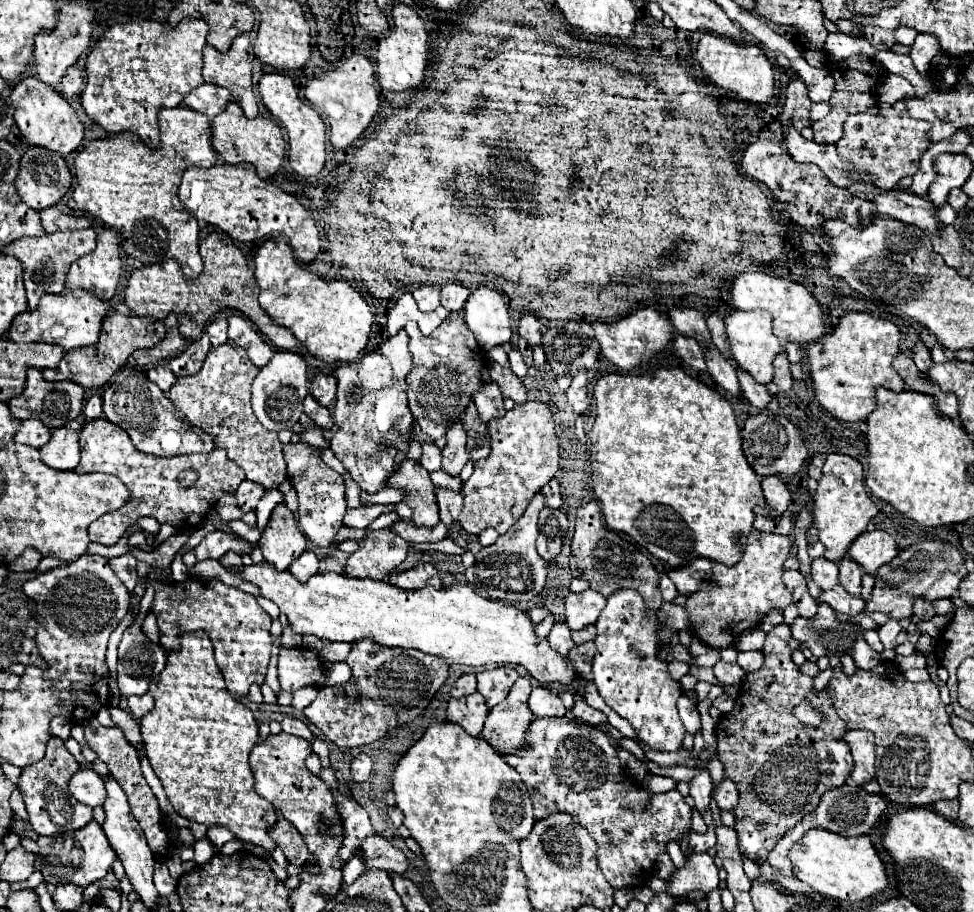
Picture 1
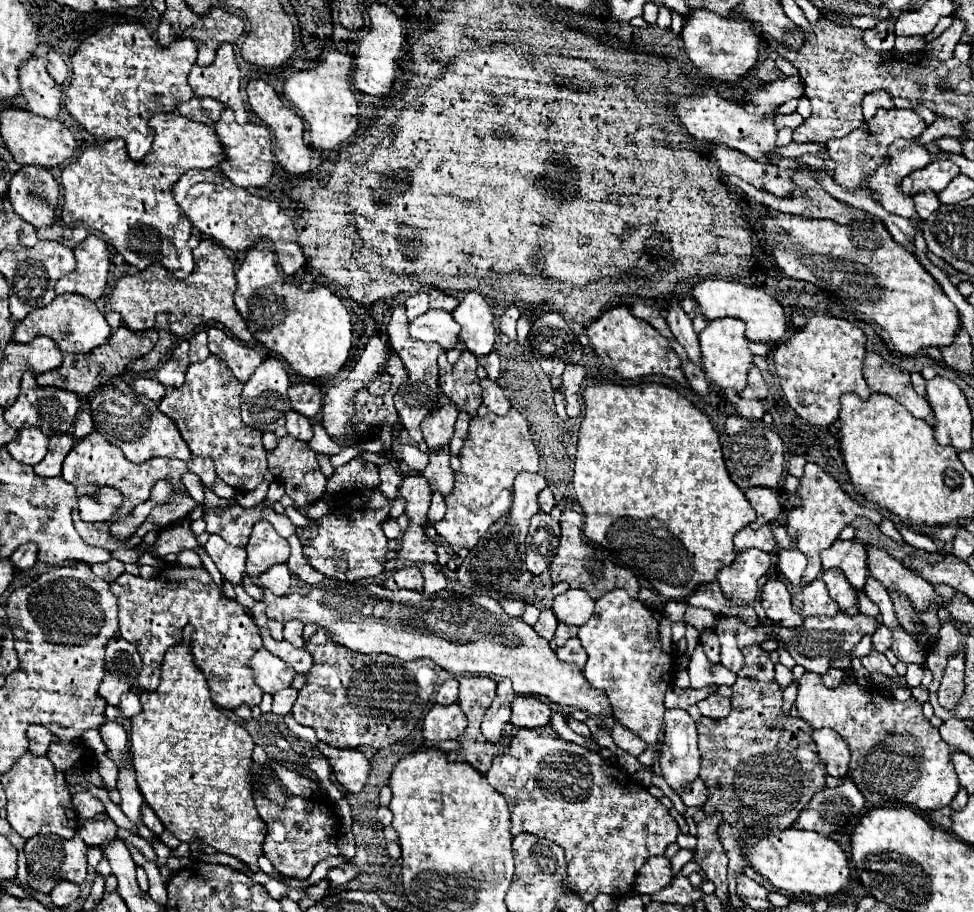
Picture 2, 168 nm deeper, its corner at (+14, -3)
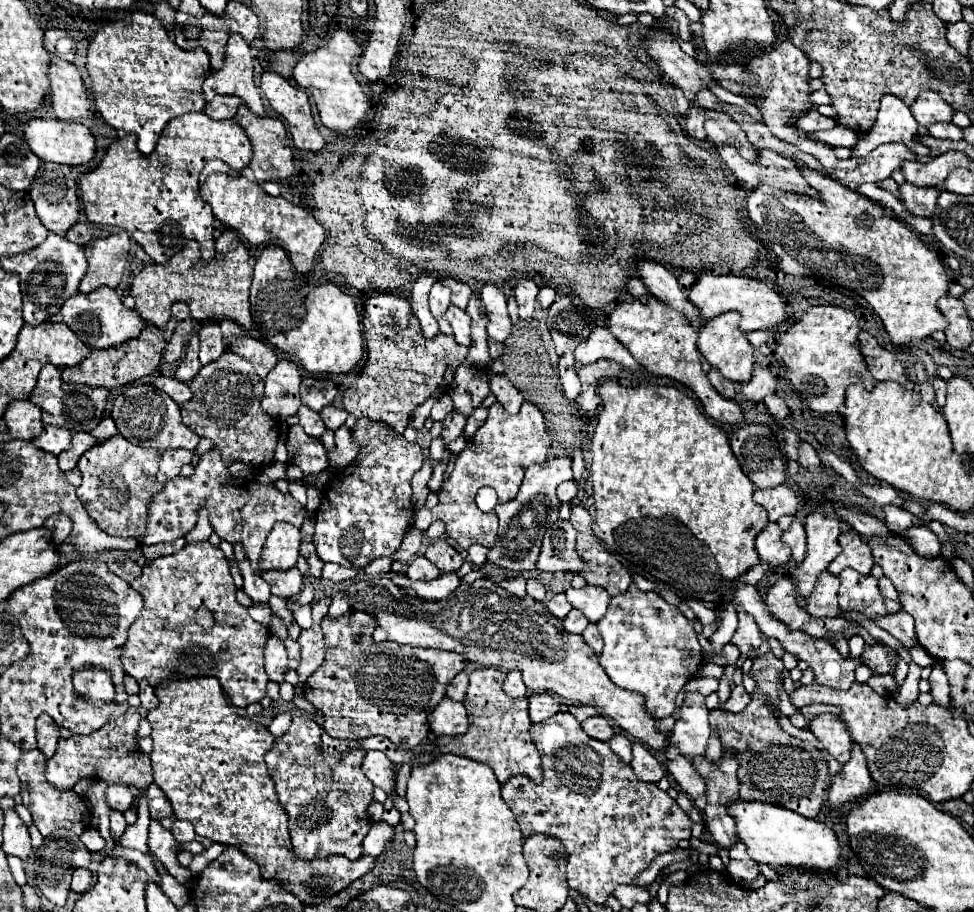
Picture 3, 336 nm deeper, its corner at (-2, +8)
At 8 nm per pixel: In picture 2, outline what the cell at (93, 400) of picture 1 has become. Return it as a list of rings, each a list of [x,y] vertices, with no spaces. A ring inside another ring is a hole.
[[[80,411],[78,417],[76,417],[76,423],[74,423],[74,435],[76,435],[76,439],[82,439],[88,433],[92,433],[92,427],[94,425],[92,425],[90,413],[88,411]]]

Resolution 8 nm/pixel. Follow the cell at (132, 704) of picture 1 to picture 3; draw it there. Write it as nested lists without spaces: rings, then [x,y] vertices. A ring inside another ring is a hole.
[[[142,682],[140,684],[140,700],[142,700],[142,708],[144,710],[152,710],[152,708],[156,708],[156,704],[158,704],[158,698],[156,698],[156,694],[154,694],[154,688],[150,686],[150,684],[146,684],[146,682]]]

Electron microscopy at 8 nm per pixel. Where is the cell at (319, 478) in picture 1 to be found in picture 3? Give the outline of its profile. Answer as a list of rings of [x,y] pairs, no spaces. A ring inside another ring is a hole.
[[[300,424],[290,426],[286,448],[288,448],[290,464],[298,464],[306,476],[312,472],[322,472],[330,466],[328,456],[326,456],[326,448],[322,446],[322,442],[310,438],[300,428]]]

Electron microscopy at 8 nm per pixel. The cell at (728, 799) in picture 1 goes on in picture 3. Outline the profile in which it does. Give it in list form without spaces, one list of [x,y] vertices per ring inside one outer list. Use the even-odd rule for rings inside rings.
[[[674,756],[672,760],[668,760],[666,770],[670,776],[674,776],[674,780],[678,782],[678,786],[682,788],[682,792],[686,792],[692,800],[698,796],[704,796],[704,780],[698,776],[698,772],[694,770],[694,766],[690,764],[688,758],[684,756]]]

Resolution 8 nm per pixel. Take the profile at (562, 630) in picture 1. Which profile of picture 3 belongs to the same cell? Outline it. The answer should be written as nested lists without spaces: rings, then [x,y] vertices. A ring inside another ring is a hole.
[[[554,594],[550,600],[548,600],[548,610],[556,616],[556,618],[564,618],[570,610],[572,610],[572,606],[568,604],[568,600],[566,600],[566,596],[564,594]]]

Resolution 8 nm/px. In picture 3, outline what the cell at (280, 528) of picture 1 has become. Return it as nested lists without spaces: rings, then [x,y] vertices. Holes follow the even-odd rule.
[[[278,522],[266,538],[260,556],[262,570],[290,570],[296,566],[296,552],[300,546],[300,530],[292,524]]]

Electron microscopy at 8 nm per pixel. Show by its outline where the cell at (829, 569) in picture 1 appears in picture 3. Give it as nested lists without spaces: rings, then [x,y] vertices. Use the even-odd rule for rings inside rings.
[[[794,518],[790,528],[782,534],[782,540],[784,540],[784,544],[790,546],[792,560],[802,562],[806,556],[806,532],[804,532],[804,524],[798,518]]]

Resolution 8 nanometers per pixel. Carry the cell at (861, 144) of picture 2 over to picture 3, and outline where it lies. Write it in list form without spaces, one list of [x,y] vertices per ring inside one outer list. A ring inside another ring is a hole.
[[[926,92],[912,104],[912,114],[918,122],[930,126],[932,122],[952,122],[954,110],[936,92]]]

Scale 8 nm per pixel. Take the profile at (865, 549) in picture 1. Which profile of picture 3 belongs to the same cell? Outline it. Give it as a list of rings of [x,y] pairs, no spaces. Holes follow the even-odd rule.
[[[850,530],[840,534],[840,546],[842,546],[842,552],[826,568],[830,574],[838,576],[846,566],[860,574],[870,574],[870,568],[874,566],[874,558],[872,558],[870,546],[858,536],[858,532]]]

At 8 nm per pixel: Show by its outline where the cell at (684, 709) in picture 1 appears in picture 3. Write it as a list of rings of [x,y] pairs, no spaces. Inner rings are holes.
[[[686,692],[680,716],[672,730],[670,746],[686,758],[702,756],[706,752],[710,732],[712,730],[708,722],[708,708],[704,704],[704,696],[698,692]]]

